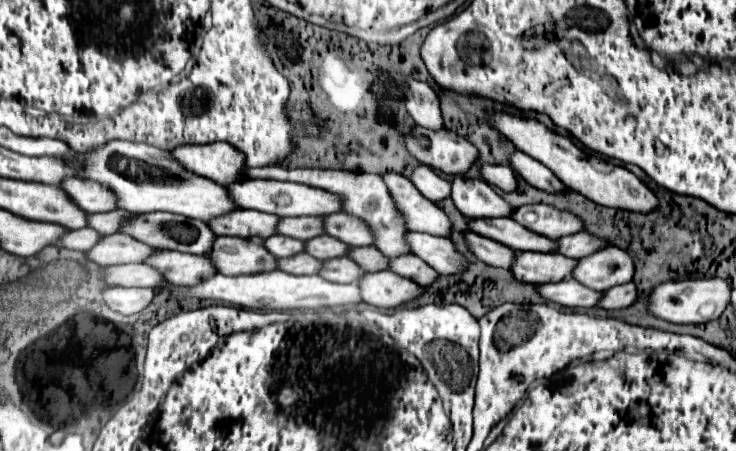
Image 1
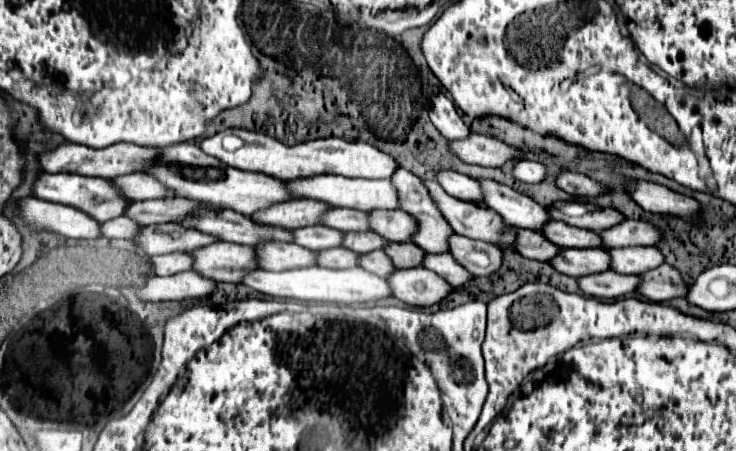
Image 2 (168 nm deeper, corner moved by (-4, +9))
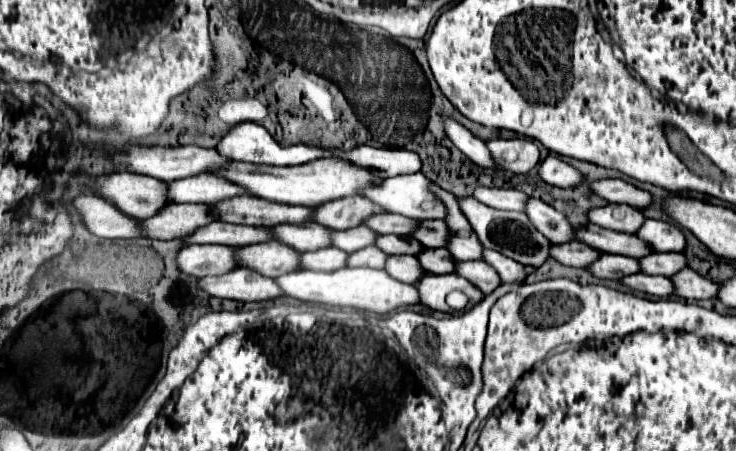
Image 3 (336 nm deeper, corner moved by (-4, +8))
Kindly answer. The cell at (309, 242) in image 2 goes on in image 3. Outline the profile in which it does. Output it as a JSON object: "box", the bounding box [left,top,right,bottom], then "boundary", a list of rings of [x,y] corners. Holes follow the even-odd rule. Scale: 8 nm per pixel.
{"box":[332,226,378,252],"boundary":[[[358,226],[352,230],[334,230],[332,232],[332,242],[334,246],[346,250],[346,252],[356,252],[366,246],[372,246],[376,242],[378,234],[370,230],[368,226]]]}

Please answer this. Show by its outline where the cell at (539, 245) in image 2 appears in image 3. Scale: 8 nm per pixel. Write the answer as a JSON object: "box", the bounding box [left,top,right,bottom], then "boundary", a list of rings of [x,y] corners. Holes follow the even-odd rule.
{"box":[552,240,602,268],"boundary":[[[574,240],[574,242],[568,242],[568,244],[560,244],[560,246],[554,246],[552,248],[552,258],[556,258],[558,262],[566,264],[566,266],[580,266],[580,268],[588,268],[594,260],[598,260],[602,252],[580,242],[580,240]]]}

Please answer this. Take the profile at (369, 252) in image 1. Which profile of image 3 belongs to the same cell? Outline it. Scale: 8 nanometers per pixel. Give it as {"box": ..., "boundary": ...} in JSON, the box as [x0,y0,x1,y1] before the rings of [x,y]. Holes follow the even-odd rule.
{"box":[418,248,456,274],"boundary":[[[436,248],[436,250],[424,250],[418,256],[422,268],[426,268],[426,272],[430,274],[452,274],[456,272],[454,268],[454,258],[448,252],[448,248]]]}

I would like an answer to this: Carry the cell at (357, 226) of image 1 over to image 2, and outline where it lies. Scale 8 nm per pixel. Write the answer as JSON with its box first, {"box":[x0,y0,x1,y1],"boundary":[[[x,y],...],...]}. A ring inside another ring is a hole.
{"box":[368,209,416,243],"boundary":[[[400,209],[368,211],[368,223],[370,231],[378,233],[380,237],[402,243],[408,241],[408,235],[412,235],[412,227],[416,227],[416,223],[412,223],[412,217],[404,215],[404,211]]]}

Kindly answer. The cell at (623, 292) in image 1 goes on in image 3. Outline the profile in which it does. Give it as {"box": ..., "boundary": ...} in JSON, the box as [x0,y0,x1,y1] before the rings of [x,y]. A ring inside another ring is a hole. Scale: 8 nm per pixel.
{"box":[672,268,720,300],"boundary":[[[684,268],[678,276],[672,276],[676,286],[676,296],[684,300],[702,300],[702,298],[716,298],[720,284],[700,276],[692,268]]]}

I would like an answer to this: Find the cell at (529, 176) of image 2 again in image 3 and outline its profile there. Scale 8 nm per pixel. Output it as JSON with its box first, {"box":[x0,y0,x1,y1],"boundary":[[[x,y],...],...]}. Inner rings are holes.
{"box":[540,156,584,188],"boundary":[[[548,156],[542,166],[540,166],[540,178],[552,186],[558,188],[574,188],[578,186],[584,176],[582,172],[578,172],[574,166],[570,166],[566,160],[556,158],[556,156]]]}

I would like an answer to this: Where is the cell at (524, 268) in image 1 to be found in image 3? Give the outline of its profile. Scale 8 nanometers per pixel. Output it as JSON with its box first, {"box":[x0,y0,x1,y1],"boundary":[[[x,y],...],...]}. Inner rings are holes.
{"box":[588,254,640,280],"boundary":[[[602,254],[594,264],[588,266],[588,270],[596,278],[608,278],[608,280],[622,280],[624,276],[640,272],[640,262],[630,256],[618,256],[618,254]]]}

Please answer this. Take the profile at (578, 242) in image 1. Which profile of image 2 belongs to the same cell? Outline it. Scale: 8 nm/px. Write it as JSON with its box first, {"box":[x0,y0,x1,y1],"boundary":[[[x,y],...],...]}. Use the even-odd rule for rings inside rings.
{"box":[598,219,660,249],"boundary":[[[624,219],[622,223],[604,229],[598,233],[602,239],[602,249],[614,249],[614,247],[626,247],[626,245],[654,245],[660,235],[656,235],[656,229],[650,223]]]}

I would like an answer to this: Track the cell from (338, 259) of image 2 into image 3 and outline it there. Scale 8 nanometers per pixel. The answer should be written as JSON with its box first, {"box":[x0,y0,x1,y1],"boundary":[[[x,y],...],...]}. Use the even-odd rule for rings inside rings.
{"box":[348,246,388,268],"boundary":[[[368,246],[360,252],[350,254],[348,266],[368,266],[368,268],[384,268],[388,254],[382,252],[378,246]]]}

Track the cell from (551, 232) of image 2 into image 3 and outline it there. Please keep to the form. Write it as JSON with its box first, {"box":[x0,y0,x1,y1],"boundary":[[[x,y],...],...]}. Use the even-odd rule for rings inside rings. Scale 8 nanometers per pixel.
{"box":[578,222,652,260],"boundary":[[[592,222],[586,224],[584,230],[578,230],[578,240],[586,242],[588,246],[592,246],[600,252],[622,254],[622,256],[630,256],[630,258],[638,258],[638,260],[652,252],[652,246],[646,244],[636,234],[608,230],[598,224],[592,224]]]}

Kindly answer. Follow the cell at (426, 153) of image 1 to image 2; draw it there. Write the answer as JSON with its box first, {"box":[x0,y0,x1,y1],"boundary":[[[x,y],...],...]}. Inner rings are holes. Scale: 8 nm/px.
{"box":[448,133,520,167],"boundary":[[[472,133],[466,139],[448,141],[448,149],[464,163],[474,163],[482,167],[500,167],[508,159],[520,157],[520,151],[502,143],[496,137]]]}

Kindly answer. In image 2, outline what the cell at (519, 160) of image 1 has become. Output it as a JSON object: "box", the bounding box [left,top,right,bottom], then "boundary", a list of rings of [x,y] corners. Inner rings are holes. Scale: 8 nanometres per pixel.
{"box":[556,171,602,197],"boundary":[[[562,171],[556,177],[556,185],[576,197],[594,197],[598,193],[602,193],[602,185],[592,181],[590,177],[582,175],[582,173],[572,173],[572,171]]]}

